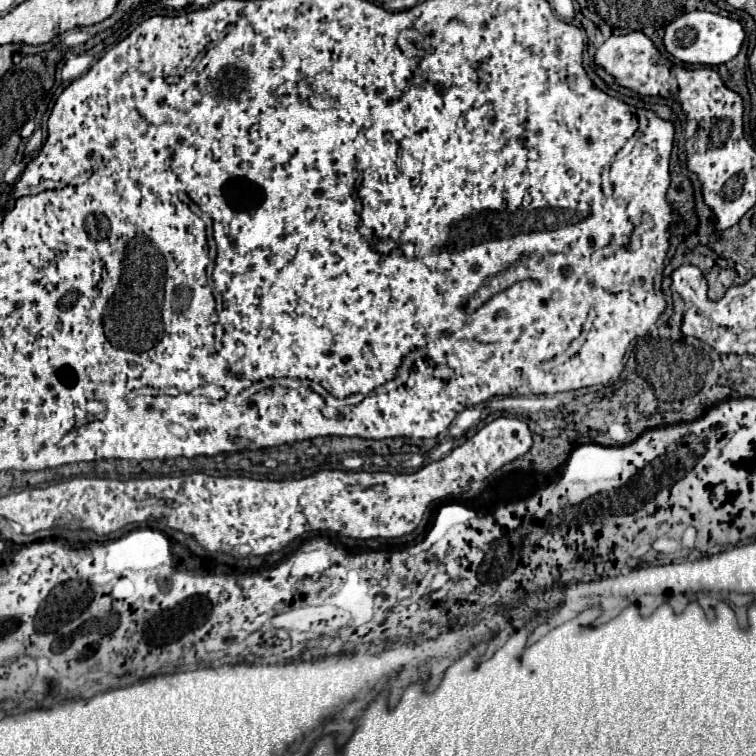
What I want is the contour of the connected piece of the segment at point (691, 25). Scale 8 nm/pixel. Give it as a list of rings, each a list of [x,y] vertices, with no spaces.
[[[692,11],[680,15],[666,27],[664,35],[664,45],[668,53],[672,53],[676,59],[684,63],[698,63],[698,65],[720,65],[730,61],[740,51],[742,41],[744,29],[740,21],[710,11]]]

